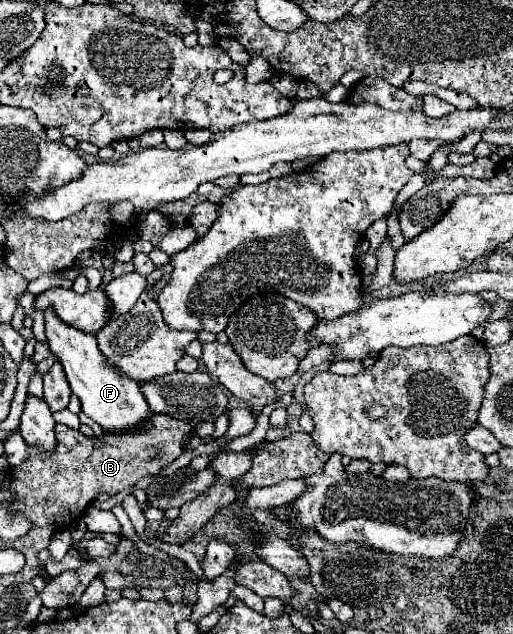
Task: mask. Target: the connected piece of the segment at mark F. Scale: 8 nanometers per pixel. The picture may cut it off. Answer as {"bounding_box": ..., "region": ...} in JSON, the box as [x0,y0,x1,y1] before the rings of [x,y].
{"bounding_box":[44,307,150,431],"region":[[[50,307],[46,309],[44,319],[50,351],[64,367],[72,393],[80,399],[82,411],[92,421],[96,421],[104,431],[130,431],[138,427],[146,417],[150,417],[150,407],[140,391],[140,383],[126,379],[126,375],[118,373],[106,363],[106,357],[100,355],[96,347],[94,335],[66,325]]]}

